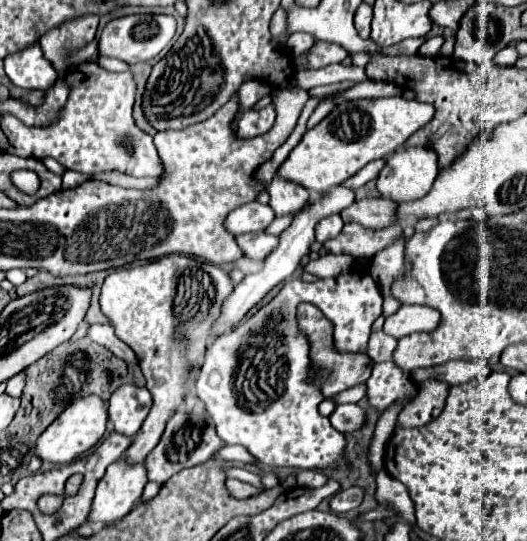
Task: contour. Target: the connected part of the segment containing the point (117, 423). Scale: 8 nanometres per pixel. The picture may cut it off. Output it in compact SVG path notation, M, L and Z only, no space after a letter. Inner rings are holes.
M123 384L117 388L109 400L109 420L115 432L133 436L147 418L151 404L151 394L143 386Z

